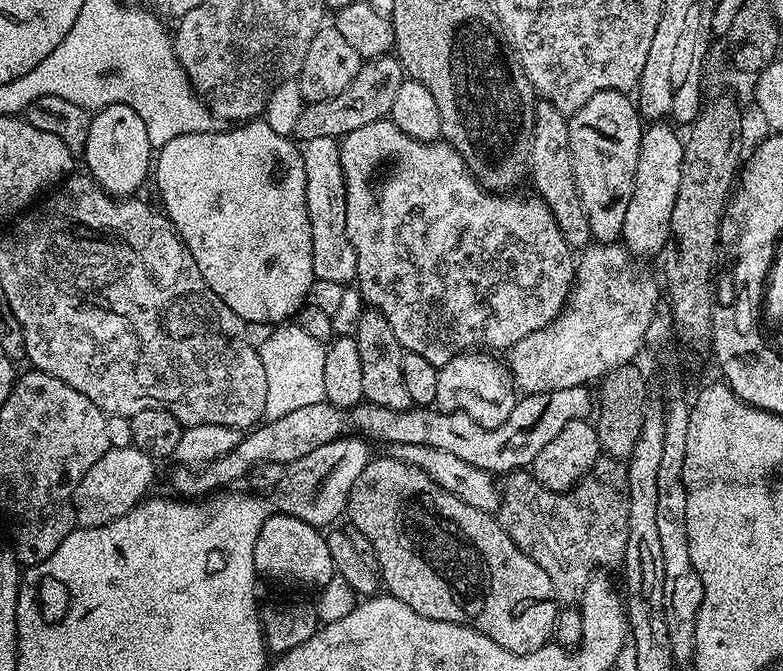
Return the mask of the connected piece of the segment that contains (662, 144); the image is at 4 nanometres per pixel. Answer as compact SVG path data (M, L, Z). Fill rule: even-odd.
M652 122L642 134L638 166L634 178L634 194L630 194L630 206L626 206L626 222L622 222L623 247L633 257L663 253L670 234L670 214L674 214L674 202L678 199L678 182L682 182L682 158L684 140L668 122Z

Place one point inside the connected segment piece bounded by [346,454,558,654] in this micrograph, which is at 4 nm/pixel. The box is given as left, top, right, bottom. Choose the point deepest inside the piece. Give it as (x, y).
(450, 561)

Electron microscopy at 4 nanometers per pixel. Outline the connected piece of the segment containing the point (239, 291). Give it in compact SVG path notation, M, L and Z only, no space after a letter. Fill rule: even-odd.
M257 118L232 126L229 132L213 130L210 132L195 132L194 134L182 134L178 138L170 138L154 156L154 180L156 176L156 188L160 191L162 211L168 220L176 228L176 232L182 238L182 242L190 250L206 286L238 314L248 324L262 322L279 326L291 321L299 313L309 299L312 285L314 283L314 262L312 261L312 243L310 242L310 222L306 210L306 170L304 169L304 158L301 149L289 137L282 134L274 134L270 130L267 119Z

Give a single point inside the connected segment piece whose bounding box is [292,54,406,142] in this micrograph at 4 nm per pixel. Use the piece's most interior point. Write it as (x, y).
(370, 98)

